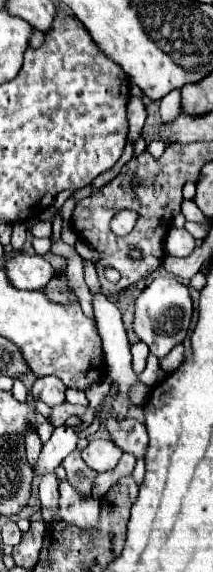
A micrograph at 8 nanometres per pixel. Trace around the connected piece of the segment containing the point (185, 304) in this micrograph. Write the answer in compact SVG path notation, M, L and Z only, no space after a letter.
M157 277L153 279L151 285L145 287L145 291L135 301L133 329L135 329L135 335L149 345L149 351L157 359L161 359L177 343L185 339L191 323L191 315L193 315L193 303L191 303L189 289L175 277Z

